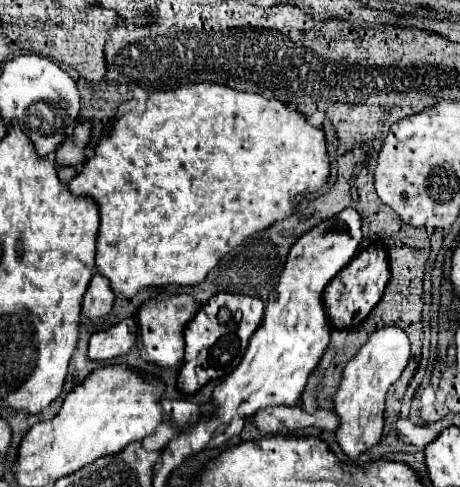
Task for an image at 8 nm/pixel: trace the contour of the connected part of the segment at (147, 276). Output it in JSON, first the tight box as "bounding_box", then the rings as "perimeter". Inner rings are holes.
{"bounding_box":[70,84,328,298],"perimeter":[[[194,84],[194,86],[182,86],[168,92],[152,92],[146,100],[132,100],[126,102],[128,112],[122,114],[110,128],[106,136],[96,144],[94,156],[84,162],[82,172],[70,180],[70,192],[80,198],[92,198],[100,212],[100,232],[98,232],[98,244],[96,244],[96,272],[106,276],[110,280],[110,288],[114,294],[122,294],[126,298],[134,296],[142,288],[148,286],[166,286],[166,284],[180,284],[180,286],[194,286],[204,280],[204,276],[216,266],[216,262],[234,250],[246,236],[260,232],[272,222],[286,218],[296,208],[296,202],[300,196],[304,196],[308,190],[318,190],[328,180],[328,154],[324,144],[324,132],[320,128],[314,128],[306,124],[300,112],[284,106],[278,100],[268,100],[260,94],[250,92],[236,92],[232,88],[224,88],[222,84]]]}

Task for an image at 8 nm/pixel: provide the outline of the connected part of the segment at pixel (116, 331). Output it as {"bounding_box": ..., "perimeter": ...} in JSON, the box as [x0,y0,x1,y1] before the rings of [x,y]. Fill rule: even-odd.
{"bounding_box":[88,318,138,362],"perimeter":[[[124,318],[122,322],[118,322],[116,326],[112,326],[108,330],[94,332],[90,338],[88,356],[96,362],[124,356],[134,346],[136,332],[138,332],[138,326],[136,326],[134,318]]]}

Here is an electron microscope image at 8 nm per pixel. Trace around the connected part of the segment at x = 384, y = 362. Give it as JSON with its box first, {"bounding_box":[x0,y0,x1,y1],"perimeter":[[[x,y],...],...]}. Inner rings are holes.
{"bounding_box":[332,328,410,460],"perimeter":[[[380,328],[370,334],[368,342],[350,358],[342,372],[338,390],[332,396],[332,406],[338,416],[338,428],[334,432],[340,450],[356,460],[362,452],[370,450],[382,440],[384,434],[384,396],[388,388],[400,378],[410,360],[410,342],[400,328]]]}

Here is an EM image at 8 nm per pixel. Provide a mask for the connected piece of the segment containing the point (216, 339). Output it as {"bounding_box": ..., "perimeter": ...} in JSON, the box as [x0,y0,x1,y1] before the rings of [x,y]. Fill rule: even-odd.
{"bounding_box":[178,292,264,394],"perimeter":[[[220,292],[218,296],[212,296],[212,300],[208,300],[206,306],[200,306],[198,314],[186,324],[184,330],[186,354],[178,376],[180,390],[192,394],[206,382],[214,378],[224,378],[230,372],[234,372],[234,368],[240,364],[246,352],[252,332],[260,326],[262,312],[264,312],[264,304],[258,296],[230,294],[230,292]],[[234,312],[242,312],[240,324],[234,322]]]}

